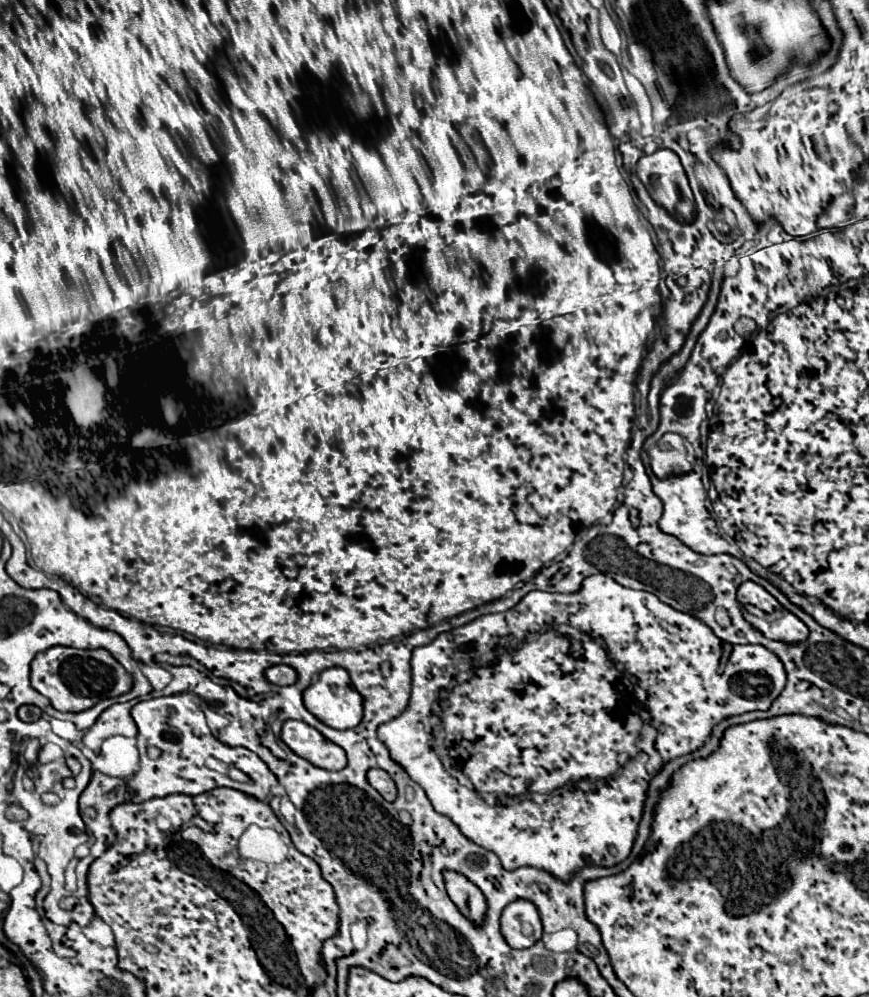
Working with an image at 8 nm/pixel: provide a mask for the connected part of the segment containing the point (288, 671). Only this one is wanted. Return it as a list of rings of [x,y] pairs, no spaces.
[[[273,665],[265,671],[265,677],[267,681],[271,681],[273,685],[291,685],[295,683],[297,679],[297,673],[293,667],[287,667],[287,665]]]

